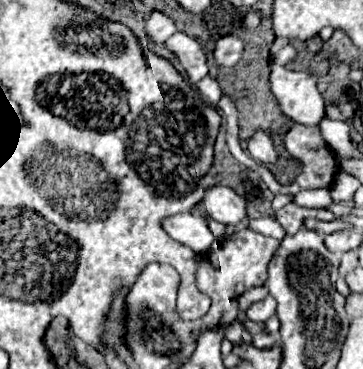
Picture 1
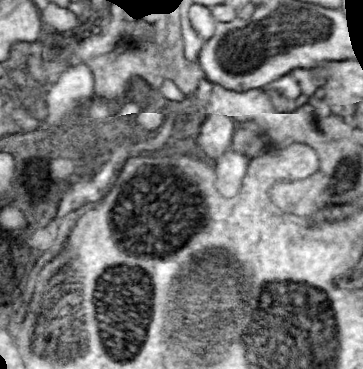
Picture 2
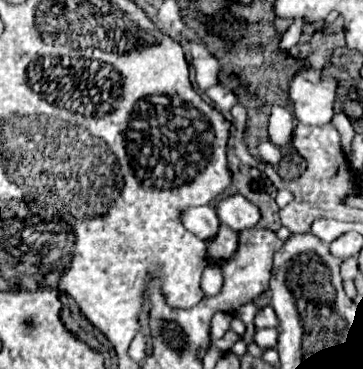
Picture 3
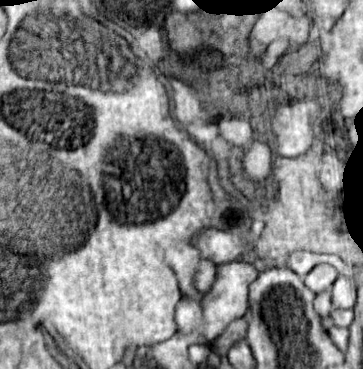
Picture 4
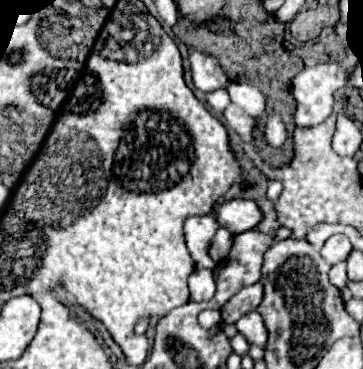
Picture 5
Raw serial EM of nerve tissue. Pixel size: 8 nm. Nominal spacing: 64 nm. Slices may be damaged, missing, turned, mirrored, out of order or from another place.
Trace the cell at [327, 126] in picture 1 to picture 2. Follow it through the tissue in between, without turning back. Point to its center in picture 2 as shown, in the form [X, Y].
[93, 46]

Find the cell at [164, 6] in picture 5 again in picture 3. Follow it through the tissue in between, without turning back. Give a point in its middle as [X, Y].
[170, 14]

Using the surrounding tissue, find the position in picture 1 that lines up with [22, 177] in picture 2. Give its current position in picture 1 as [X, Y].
[230, 9]

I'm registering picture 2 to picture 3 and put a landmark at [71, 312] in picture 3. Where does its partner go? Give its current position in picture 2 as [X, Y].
[347, 270]

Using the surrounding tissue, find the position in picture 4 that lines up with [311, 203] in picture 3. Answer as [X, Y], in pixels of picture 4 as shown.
[285, 235]

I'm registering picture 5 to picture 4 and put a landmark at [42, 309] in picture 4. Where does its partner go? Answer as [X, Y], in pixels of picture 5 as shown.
[50, 275]

